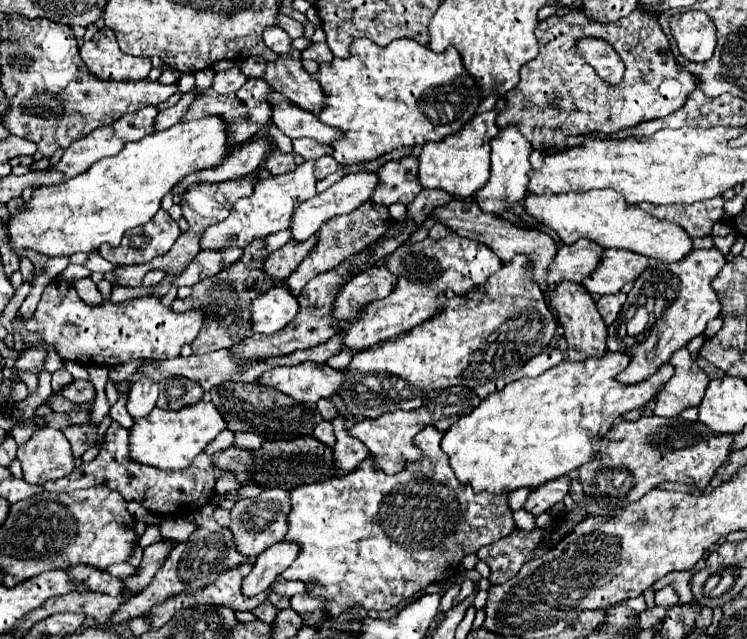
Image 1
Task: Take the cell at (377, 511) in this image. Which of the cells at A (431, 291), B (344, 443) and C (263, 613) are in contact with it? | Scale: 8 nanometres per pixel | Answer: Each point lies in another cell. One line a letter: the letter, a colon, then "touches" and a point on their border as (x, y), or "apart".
A: apart
B: touches (355, 468)
C: apart

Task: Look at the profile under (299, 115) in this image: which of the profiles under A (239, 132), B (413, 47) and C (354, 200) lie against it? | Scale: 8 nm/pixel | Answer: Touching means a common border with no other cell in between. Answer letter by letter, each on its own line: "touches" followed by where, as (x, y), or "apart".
A: touches (271, 105)
B: touches (333, 126)
C: apart

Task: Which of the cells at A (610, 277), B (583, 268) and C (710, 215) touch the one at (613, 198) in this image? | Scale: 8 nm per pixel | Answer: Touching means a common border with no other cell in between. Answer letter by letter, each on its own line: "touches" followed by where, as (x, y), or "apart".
A: touches (627, 249)
B: touches (589, 239)
C: touches (665, 221)

